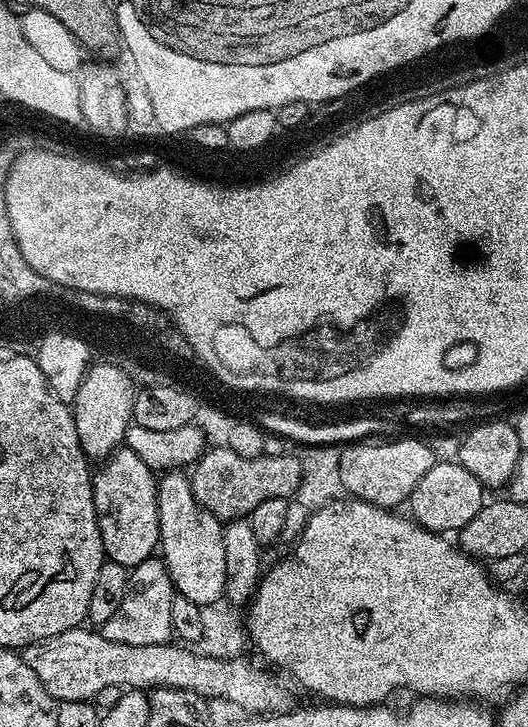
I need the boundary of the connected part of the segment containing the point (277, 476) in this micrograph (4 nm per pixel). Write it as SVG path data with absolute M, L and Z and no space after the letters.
M227 446L209 447L190 472L192 496L200 507L221 522L251 517L254 506L266 498L288 500L299 488L301 457L287 454L280 457L242 458Z

